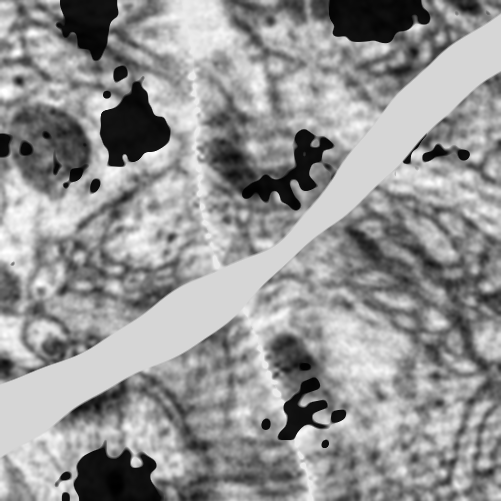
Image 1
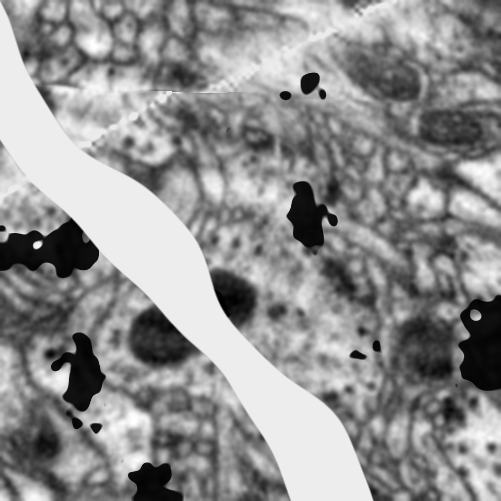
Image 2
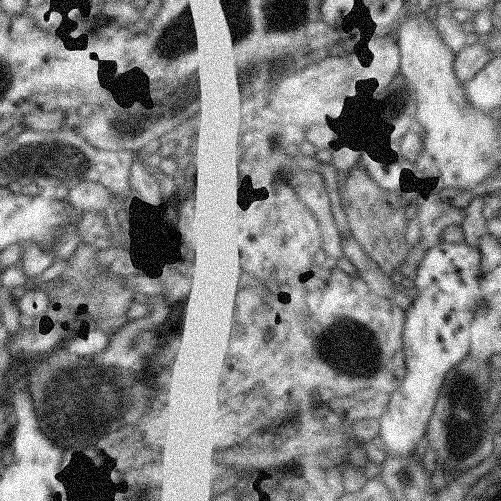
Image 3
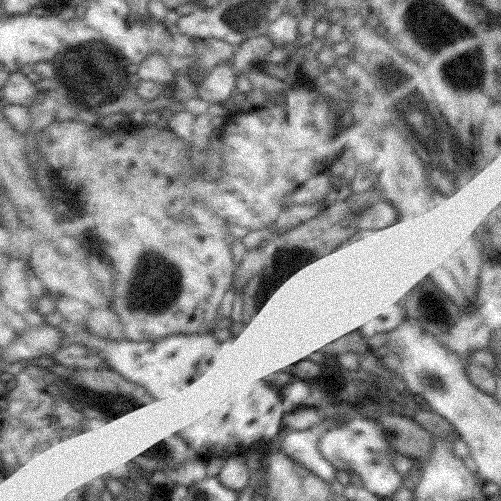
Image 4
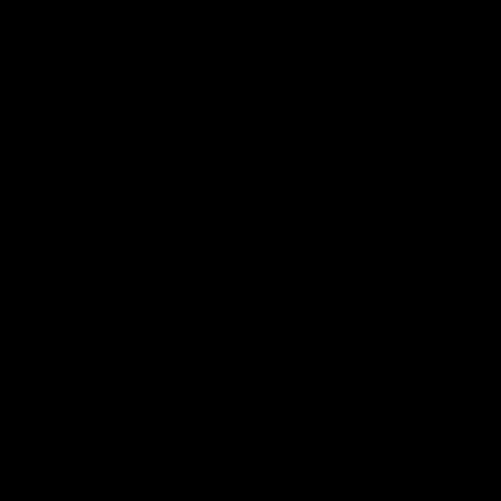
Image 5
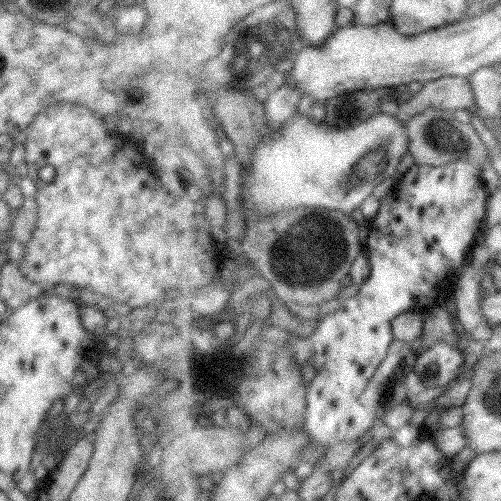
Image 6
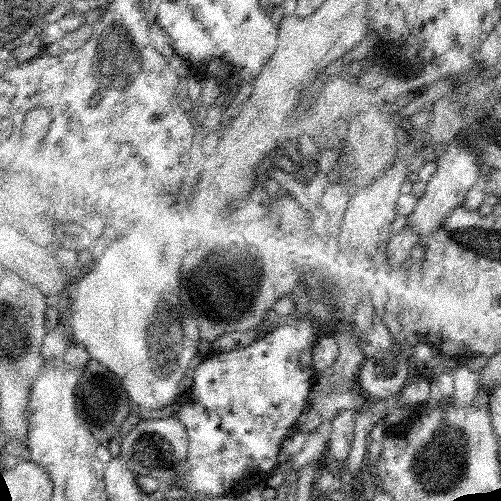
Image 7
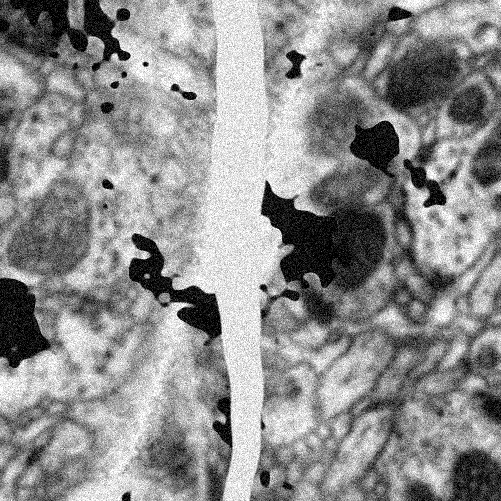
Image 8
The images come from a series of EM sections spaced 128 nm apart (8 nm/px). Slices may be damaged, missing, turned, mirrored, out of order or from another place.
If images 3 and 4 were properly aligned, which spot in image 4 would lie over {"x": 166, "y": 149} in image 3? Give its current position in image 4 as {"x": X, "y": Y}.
{"x": 337, "y": 66}

